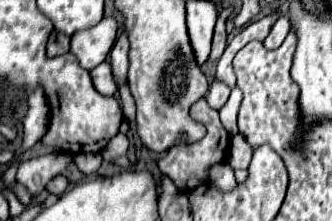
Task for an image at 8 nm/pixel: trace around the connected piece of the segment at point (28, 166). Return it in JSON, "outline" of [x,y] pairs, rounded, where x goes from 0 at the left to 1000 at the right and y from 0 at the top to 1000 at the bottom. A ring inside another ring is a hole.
{"outline":[[[130,701],[111,719],[87,719],[69,729],[57,747],[51,774],[51,819],[63,837],[75,837],[87,864],[99,864],[99,882],[111,882],[117,864],[136,855],[142,819],[154,819],[166,792],[178,792],[202,747],[214,738],[208,701]]]}

